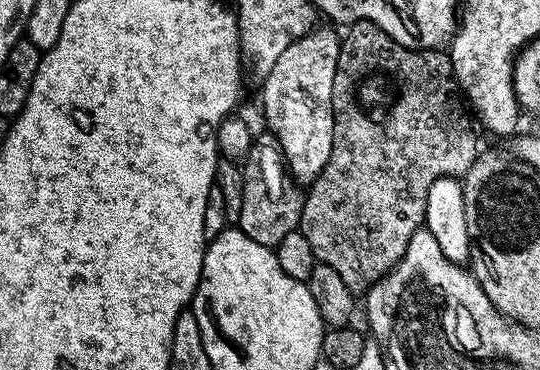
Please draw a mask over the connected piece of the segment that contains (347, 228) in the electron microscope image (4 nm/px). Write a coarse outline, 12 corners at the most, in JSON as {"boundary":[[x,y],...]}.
{"boundary":[[348,25],[299,230],[364,294],[477,160],[444,51]]}

